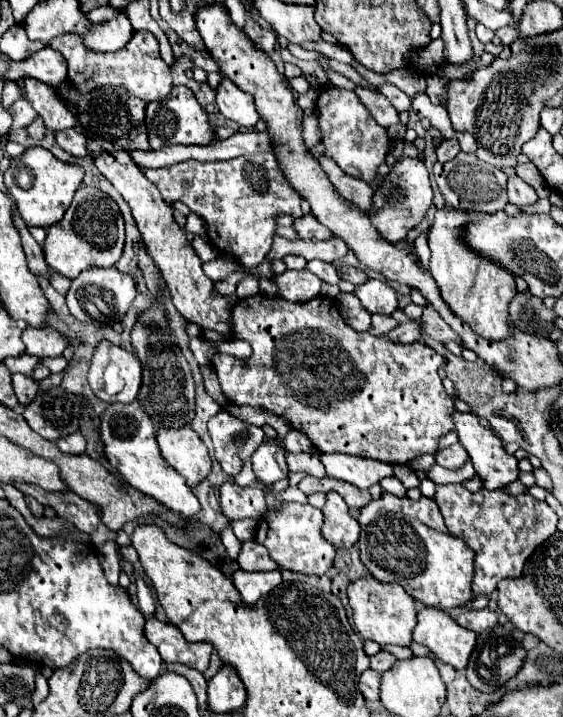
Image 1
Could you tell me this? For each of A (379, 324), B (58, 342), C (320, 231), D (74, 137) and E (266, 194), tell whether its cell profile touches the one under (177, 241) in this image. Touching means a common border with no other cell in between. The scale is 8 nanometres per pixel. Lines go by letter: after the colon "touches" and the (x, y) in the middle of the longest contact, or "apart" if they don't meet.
A: apart
B: apart
C: apart
D: touches (90, 149)
E: touches (155, 186)

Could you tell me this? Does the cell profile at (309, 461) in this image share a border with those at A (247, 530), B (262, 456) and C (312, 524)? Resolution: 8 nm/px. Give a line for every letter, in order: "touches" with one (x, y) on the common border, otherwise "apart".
A: apart
B: touches (286, 462)
C: apart

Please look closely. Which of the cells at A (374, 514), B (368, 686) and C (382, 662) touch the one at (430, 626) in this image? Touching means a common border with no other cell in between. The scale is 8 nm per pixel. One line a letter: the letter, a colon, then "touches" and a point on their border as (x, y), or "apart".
A: touches (438, 608)
B: apart
C: apart

